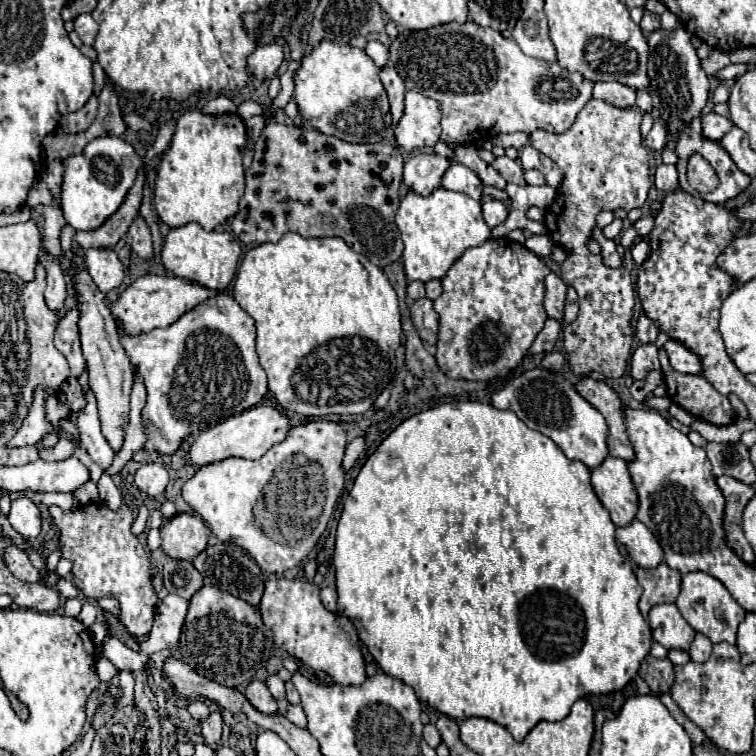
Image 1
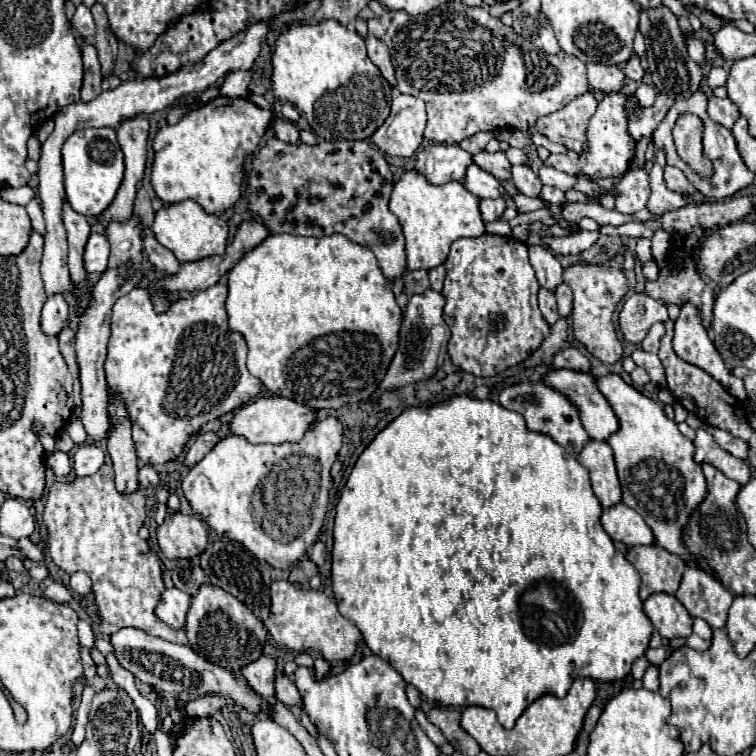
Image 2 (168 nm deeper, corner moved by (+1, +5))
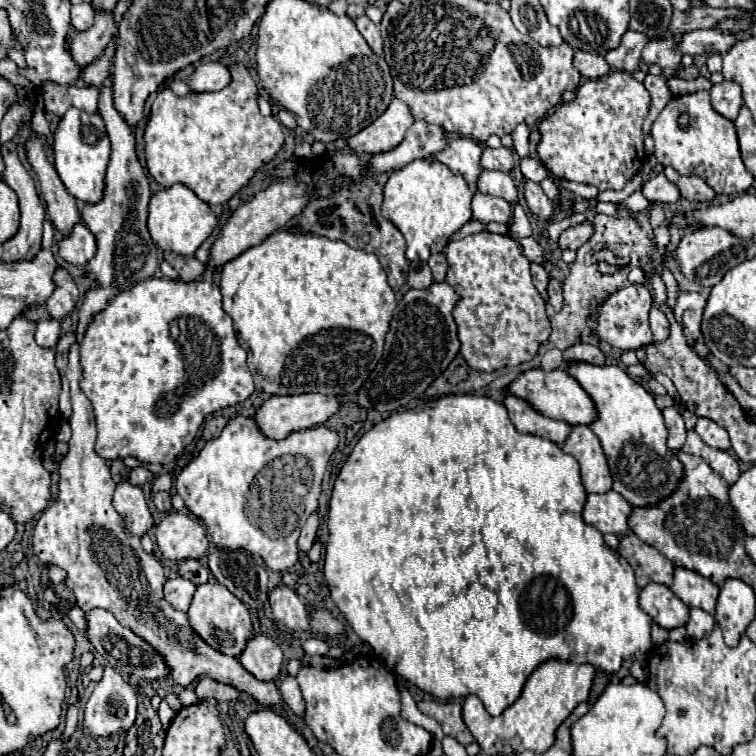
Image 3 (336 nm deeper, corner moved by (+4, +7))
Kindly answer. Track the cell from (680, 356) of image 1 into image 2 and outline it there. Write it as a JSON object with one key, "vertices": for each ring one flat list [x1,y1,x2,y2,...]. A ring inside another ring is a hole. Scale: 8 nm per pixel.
{"vertices":[[686,303,686,305,682,307,682,311,680,311,680,317,678,317,676,325,674,325,674,341,672,341,672,345,674,345,674,351,676,351,676,355,678,355,680,359,684,359,686,363,692,363,692,365,704,369,708,375,712,375,716,381,720,381,720,383,726,387,726,391,730,391,730,395,734,395,738,401,746,401,746,389,744,389,742,379,734,377,734,375,728,371,728,367,724,365,722,357,718,355,714,343,710,341,706,329,702,327,702,319,700,319,698,309,696,309,694,305,690,305,690,303]]}

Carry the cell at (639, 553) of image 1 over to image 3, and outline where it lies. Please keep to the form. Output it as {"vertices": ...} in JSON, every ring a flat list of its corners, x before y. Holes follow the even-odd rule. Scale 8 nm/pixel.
{"vertices":[[611,489,607,493,589,493,581,517,585,523,593,525,601,533,625,535,629,533,629,513,631,505]]}

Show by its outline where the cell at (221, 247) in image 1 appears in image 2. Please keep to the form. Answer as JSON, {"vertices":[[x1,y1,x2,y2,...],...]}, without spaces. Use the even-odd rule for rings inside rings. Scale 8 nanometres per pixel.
{"vertices":[[190,199,182,201,182,203,174,203,170,207,162,207,156,213,152,231,154,231,154,237,158,239,158,243,164,245,168,251,172,251,180,263,198,261,198,259,206,259,206,257,214,257,214,255,224,255,226,245,228,245,228,225,222,219,218,219,216,215,206,213,198,203,194,203]]}

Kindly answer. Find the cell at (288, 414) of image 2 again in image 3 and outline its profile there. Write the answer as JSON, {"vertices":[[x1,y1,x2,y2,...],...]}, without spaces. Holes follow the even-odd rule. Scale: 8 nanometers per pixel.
{"vertices":[[305,393,305,395,287,395,287,397,273,395,269,401,265,401,257,409,255,421,263,435,271,439,283,439,291,431,301,431,315,425,323,425,329,417,337,413,337,409,339,409,339,399,331,395,323,395,323,393]]}

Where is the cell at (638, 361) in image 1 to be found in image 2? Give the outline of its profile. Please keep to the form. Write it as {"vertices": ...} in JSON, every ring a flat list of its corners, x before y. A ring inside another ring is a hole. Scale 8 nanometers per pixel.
{"vertices":[[654,323,646,335,646,339,640,343,640,349,642,351,650,351,650,353,656,353,658,347,660,347,660,339,664,335,664,323]]}

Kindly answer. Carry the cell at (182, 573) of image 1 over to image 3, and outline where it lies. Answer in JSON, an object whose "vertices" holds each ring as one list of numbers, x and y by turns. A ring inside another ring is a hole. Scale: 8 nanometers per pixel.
{"vertices":[[187,559,187,561,181,561,179,563,179,571,181,571,181,577,193,581,195,585,201,585,201,583,207,583,211,573,209,569,205,569,197,559]]}

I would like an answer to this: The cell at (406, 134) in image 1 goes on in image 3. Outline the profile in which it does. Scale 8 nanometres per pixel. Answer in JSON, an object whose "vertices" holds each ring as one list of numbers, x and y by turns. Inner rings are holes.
{"vertices":[[393,99,387,111,371,125,361,129,357,135,349,137,347,145,355,155,363,155,363,153,375,155,375,153,391,151,403,141,405,131,409,129,411,123,413,117,409,107,403,101]]}

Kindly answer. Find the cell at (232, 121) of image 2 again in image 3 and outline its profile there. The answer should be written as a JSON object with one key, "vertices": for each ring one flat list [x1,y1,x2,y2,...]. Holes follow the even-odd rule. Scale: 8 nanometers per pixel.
{"vertices":[[243,63,229,65,231,83,221,91,189,93,177,97,171,89,161,89,151,103,151,115,145,125,145,161,149,175,161,185,183,183,195,191,195,195,209,205,225,205,251,177,283,149,283,131,273,117,259,113,259,89,249,69]]}

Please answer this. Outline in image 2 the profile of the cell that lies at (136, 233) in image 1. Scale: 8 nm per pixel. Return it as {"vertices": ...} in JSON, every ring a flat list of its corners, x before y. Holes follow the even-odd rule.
{"vertices":[[142,233,142,245,144,245,144,253,148,255,148,261,158,267,158,271,166,273,166,275,172,275,178,271,180,263,176,261,176,257,166,249,162,247,154,235,146,235]]}

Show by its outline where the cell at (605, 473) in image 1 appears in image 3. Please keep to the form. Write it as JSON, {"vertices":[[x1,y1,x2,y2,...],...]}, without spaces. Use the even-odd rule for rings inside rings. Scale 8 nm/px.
{"vertices":[[571,425,571,433,561,449,577,459,587,493,605,493,611,489,611,473,605,453,599,439,587,425]]}

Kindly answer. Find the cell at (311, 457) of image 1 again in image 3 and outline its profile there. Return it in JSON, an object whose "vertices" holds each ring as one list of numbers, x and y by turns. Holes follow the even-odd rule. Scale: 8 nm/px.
{"vertices":[[237,415,221,431,219,437,209,439,201,453,183,467,183,471,175,479,175,489,181,495,185,507,205,523,211,541,219,549,243,549,247,553,259,555,271,571,283,573,297,563,297,539,301,527,305,525,305,519,311,513,319,511,321,481,327,469,327,461,337,449,337,443,337,433,327,429,325,425,295,431,289,433,285,439,275,441,259,431,253,417]]}

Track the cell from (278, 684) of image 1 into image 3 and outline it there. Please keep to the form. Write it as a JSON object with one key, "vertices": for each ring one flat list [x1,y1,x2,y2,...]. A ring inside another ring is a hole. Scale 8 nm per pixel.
{"vertices":[[285,677,285,681,281,683,279,687,285,703,291,707,291,711,297,715,297,717,303,717,305,713,305,701,303,701,303,695,301,695,301,689,299,689,299,683,295,677]]}

